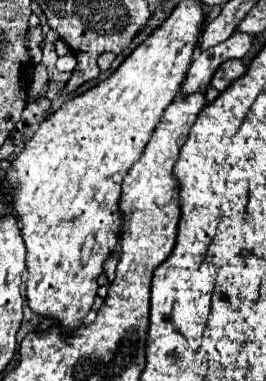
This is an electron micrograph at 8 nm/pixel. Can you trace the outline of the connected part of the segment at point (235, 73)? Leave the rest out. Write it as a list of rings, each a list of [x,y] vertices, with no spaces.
[[[226,60],[216,70],[216,74],[212,76],[212,88],[224,92],[234,80],[238,80],[240,76],[244,76],[244,72],[246,72],[246,66],[242,64],[242,60]]]

